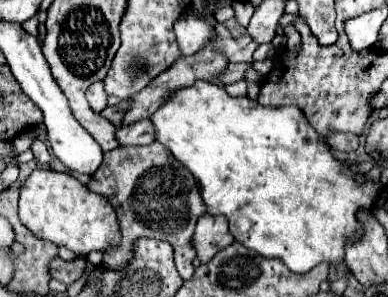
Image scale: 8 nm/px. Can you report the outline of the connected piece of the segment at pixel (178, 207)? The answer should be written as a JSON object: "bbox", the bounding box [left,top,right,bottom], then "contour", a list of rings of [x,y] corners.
{"bbox":[88,141,206,281],"contour":[[[154,141],[150,145],[140,147],[120,147],[108,151],[100,169],[92,175],[88,189],[94,193],[106,195],[110,205],[114,205],[120,221],[122,243],[116,249],[108,249],[104,253],[102,265],[104,269],[122,269],[134,257],[134,241],[140,237],[162,239],[174,247],[176,267],[184,281],[188,281],[194,273],[194,257],[196,251],[190,245],[196,221],[206,213],[206,205],[200,197],[200,189],[192,173],[172,157],[172,153],[160,143]]]}

